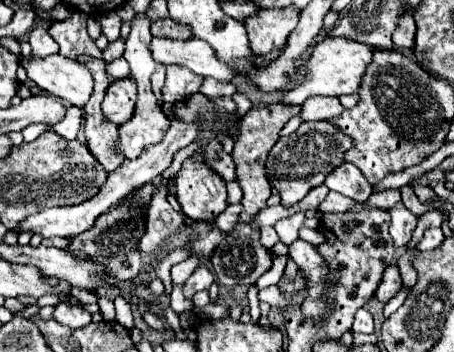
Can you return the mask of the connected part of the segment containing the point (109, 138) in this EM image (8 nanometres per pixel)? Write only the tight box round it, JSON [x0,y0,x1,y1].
[77,54,125,172]

